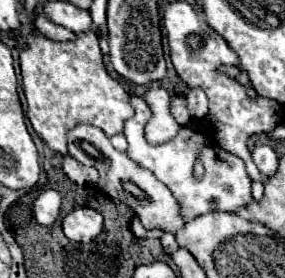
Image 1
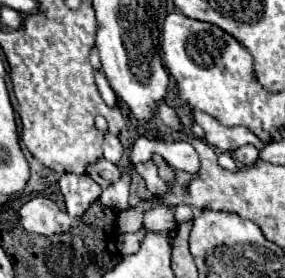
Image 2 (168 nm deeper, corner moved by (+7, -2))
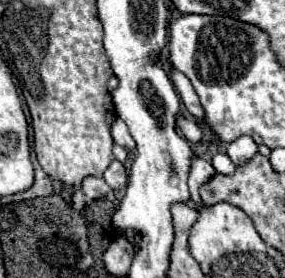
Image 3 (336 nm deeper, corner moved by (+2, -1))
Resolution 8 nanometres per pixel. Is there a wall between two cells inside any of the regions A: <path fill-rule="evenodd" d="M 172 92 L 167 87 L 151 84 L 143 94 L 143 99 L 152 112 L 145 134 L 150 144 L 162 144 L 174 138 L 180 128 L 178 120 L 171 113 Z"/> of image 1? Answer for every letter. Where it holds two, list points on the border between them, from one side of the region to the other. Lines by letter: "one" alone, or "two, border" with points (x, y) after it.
A: one

